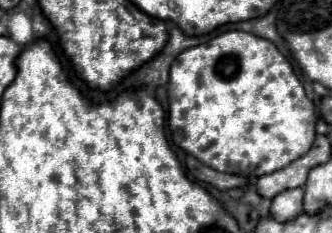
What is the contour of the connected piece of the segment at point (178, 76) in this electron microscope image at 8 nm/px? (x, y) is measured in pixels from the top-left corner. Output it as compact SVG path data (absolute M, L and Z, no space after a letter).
M245 31L221 33L211 41L177 55L171 65L167 93L173 143L215 171L261 177L299 159L315 141L315 105L305 95L291 63L271 41Z

